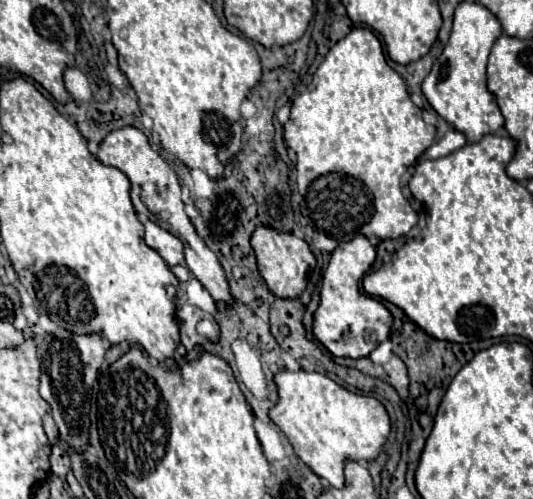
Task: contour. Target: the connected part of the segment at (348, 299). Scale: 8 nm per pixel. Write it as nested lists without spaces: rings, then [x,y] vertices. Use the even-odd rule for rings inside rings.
[[[356,236],[336,246],[324,270],[320,302],[312,318],[312,334],[334,358],[366,358],[390,334],[392,316],[388,308],[360,290],[360,278],[372,266],[374,258],[376,250],[372,242],[364,236]]]

